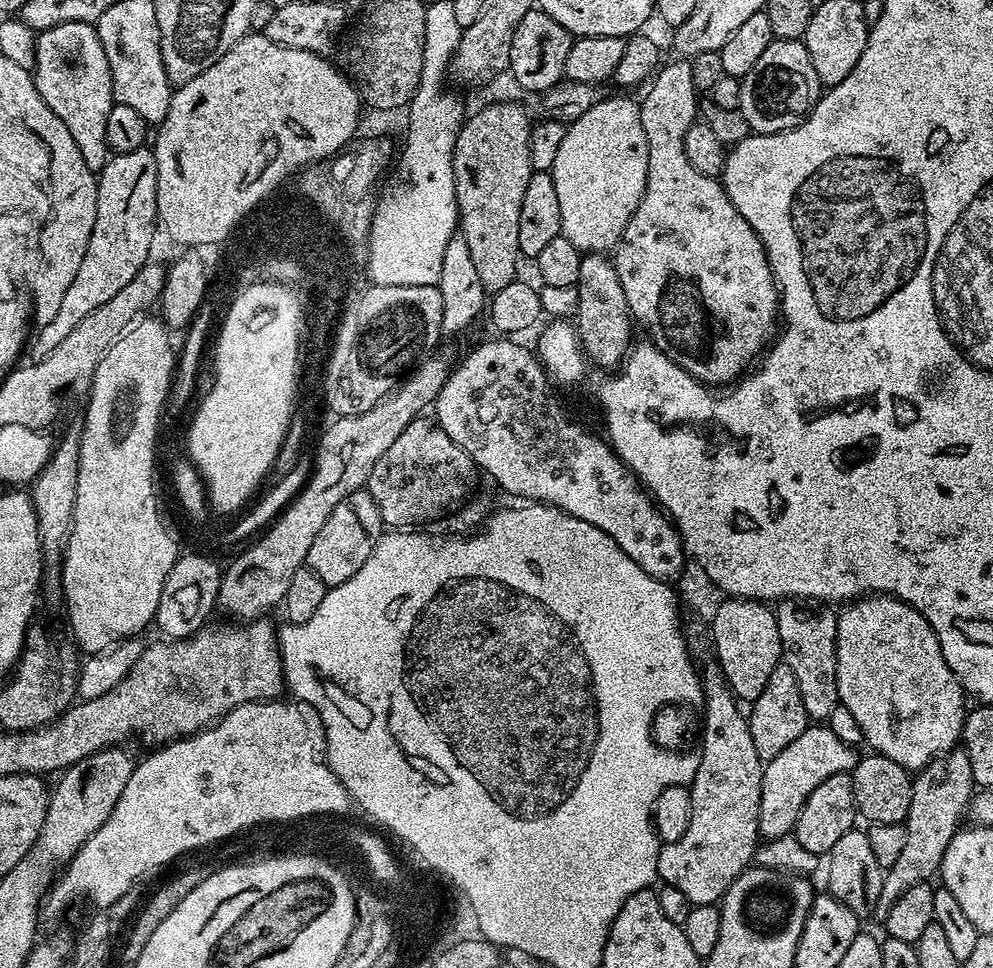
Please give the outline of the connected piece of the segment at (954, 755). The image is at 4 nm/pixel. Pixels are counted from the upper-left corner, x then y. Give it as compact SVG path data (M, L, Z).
M957 746L943 756L936 757L927 768L915 773L912 781L912 797L908 817L904 819L906 843L898 862L884 872L881 894L874 911L877 921L883 922L888 916L890 906L910 890L910 886L927 884L940 871L940 863L946 854L946 846L961 827L960 819L966 816L974 795L974 774L970 770L970 758L963 747Z

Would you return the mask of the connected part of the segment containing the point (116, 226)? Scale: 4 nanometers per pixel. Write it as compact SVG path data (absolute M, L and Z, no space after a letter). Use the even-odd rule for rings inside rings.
M145 146L129 152L117 152L104 165L104 169L98 173L96 185L98 186L98 218L94 218L94 234L90 234L90 246L86 246L86 255L82 257L82 267L74 277L74 282L66 290L62 306L58 314L46 326L42 326L35 333L37 357L48 356L54 346L61 344L66 339L66 334L86 318L98 306L106 306L118 290L123 290L130 278L142 270L142 266L149 263L152 252L152 239L158 233L158 217L156 215L156 183L158 182L158 166L156 165L156 153L151 147Z

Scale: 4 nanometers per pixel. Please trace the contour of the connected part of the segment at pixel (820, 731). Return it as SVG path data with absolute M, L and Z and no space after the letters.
M809 726L802 730L802 734L798 734L798 738L794 738L794 742L790 742L790 746L778 754L778 758L764 764L762 794L758 806L760 836L770 841L789 835L795 829L806 798L810 798L810 794L814 794L816 787L826 782L826 778L843 772L851 773L857 759L857 749L842 742L842 738L838 738L838 734L834 734L828 727Z

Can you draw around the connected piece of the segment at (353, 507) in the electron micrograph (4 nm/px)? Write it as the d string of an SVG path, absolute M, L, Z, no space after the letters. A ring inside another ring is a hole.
M361 490L342 498L338 506L334 506L330 518L318 530L314 543L310 546L310 554L306 561L306 567L314 570L318 578L329 586L335 586L354 578L358 570L362 570L362 562L370 558L376 543L380 541L386 525L384 519L378 514L378 506L374 506L374 498L366 490Z

